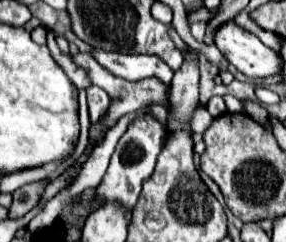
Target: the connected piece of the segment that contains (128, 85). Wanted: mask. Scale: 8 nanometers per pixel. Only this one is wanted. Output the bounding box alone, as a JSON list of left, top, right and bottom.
[57,35,169,127]

